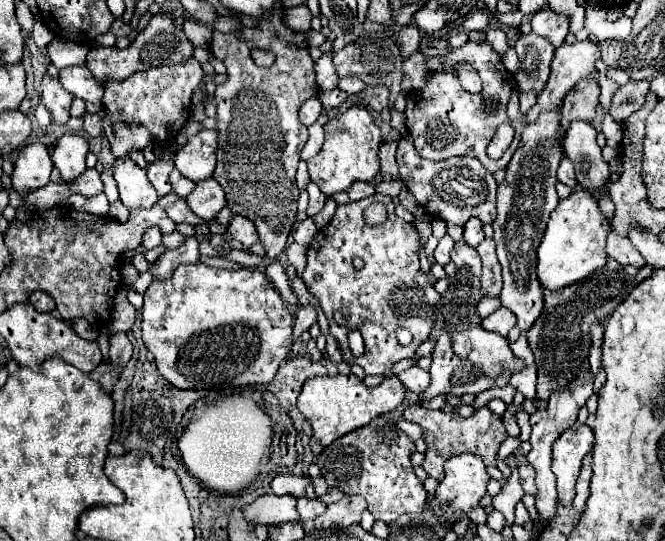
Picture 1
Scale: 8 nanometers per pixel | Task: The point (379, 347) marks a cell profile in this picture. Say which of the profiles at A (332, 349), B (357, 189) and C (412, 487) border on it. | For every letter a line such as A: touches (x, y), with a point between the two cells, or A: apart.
A: touches (338, 344)
B: touches (357, 200)
C: apart

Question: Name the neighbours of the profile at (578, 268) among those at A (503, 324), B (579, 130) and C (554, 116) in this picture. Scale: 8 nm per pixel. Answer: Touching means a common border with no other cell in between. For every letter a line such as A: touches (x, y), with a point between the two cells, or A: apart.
A: apart
B: touches (587, 190)
C: touches (539, 245)

